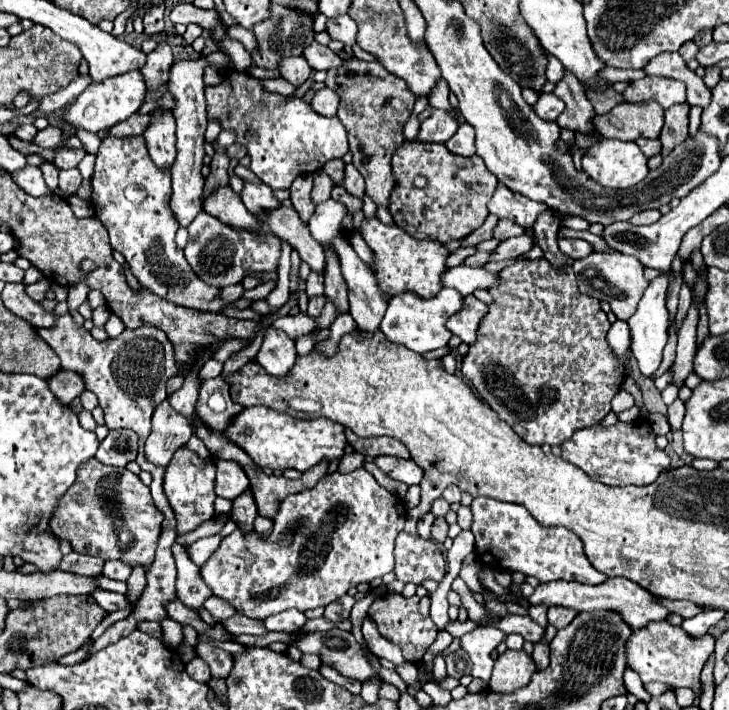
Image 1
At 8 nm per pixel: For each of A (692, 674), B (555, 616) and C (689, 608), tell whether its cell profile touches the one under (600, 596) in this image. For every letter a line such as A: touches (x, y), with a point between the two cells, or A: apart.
A: touches (649, 624)
B: touches (565, 606)
C: touches (665, 605)

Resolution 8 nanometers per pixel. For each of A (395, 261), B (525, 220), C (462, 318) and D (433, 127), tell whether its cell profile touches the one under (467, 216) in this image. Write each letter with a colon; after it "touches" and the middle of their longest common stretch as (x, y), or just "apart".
A: touches (418, 238)
B: touches (490, 198)
C: apart
D: touches (430, 141)

